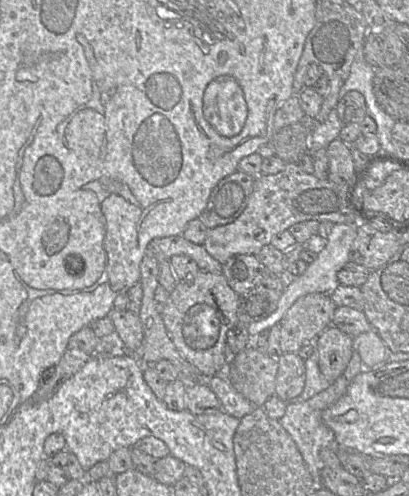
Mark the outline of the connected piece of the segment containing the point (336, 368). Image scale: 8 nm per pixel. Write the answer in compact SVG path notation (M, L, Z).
M333 325L315 339L319 370L330 383L346 370L353 352L353 339Z

